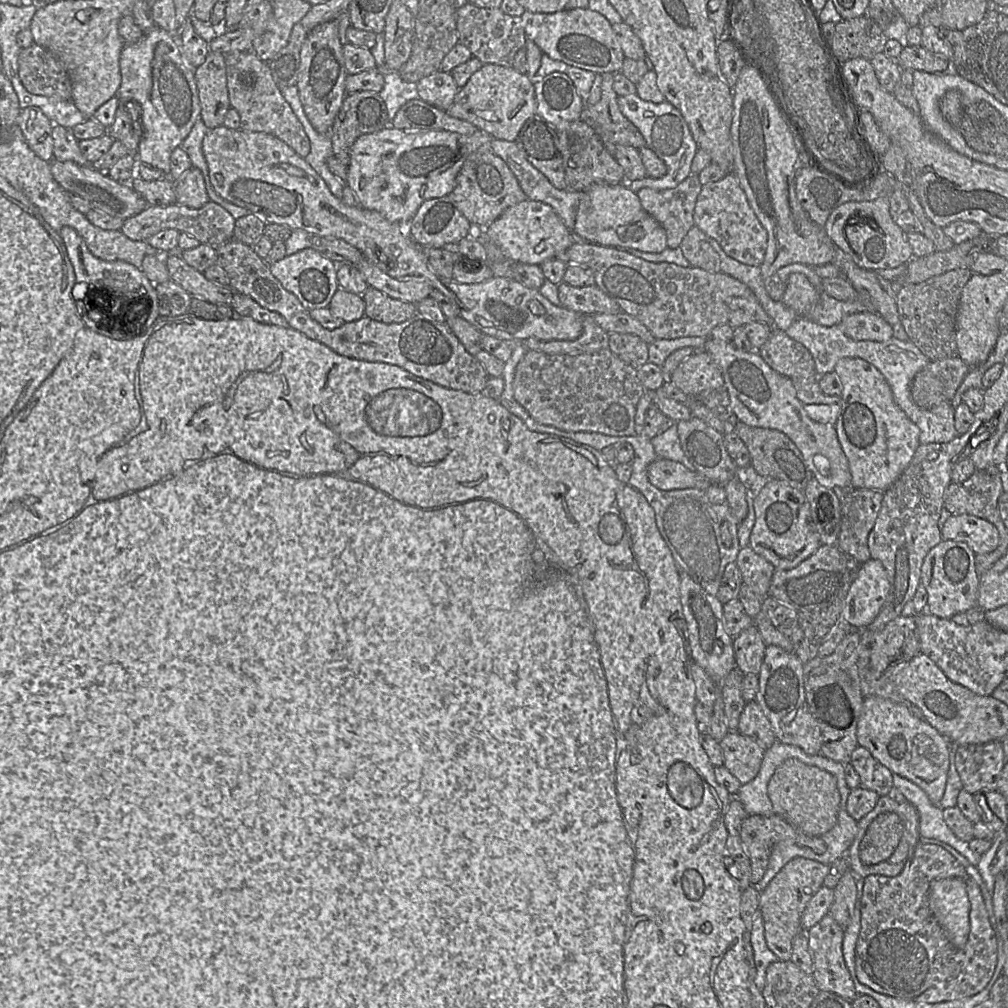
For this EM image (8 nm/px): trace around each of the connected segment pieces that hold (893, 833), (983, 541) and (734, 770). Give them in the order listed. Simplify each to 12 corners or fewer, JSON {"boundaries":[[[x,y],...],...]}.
{"boundaries":[[[893,812],[878,815],[860,843],[863,864],[888,861],[904,823]],[[952,515],[943,540],[966,543],[976,554],[994,551],[998,529],[972,515]],[[739,731],[719,741],[723,766],[742,784],[759,772],[764,749]]]}

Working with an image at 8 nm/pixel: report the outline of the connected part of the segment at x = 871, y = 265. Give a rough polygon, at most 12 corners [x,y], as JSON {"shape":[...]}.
{"shape":[[888,196],[841,204],[824,228],[862,269],[913,258]]}

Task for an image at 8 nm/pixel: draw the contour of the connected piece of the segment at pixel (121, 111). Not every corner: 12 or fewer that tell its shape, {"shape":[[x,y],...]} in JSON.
{"shape":[[122,99],[107,134],[135,153],[143,135],[141,109]]}

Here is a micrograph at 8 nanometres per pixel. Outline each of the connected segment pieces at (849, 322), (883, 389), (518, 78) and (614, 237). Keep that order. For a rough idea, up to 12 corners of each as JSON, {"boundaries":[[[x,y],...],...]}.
{"boundaries":[[[876,312],[845,317],[842,331],[856,341],[885,342],[892,326]],[[842,358],[835,429],[851,488],[884,493],[920,430],[888,382]],[[483,64],[445,112],[515,141],[534,79]],[[622,185],[582,192],[573,234],[659,253],[664,228]]]}

